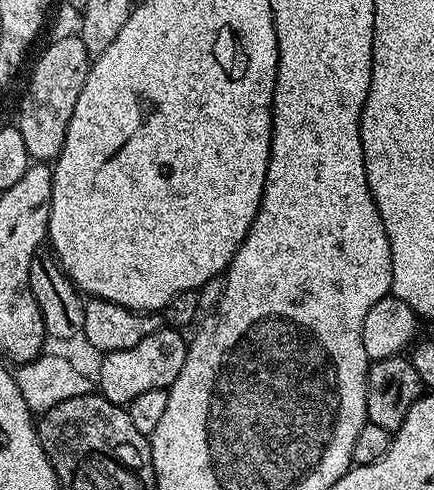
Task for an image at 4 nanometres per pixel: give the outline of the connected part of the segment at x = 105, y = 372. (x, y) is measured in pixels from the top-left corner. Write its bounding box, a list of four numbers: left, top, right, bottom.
[96,327,188,407]

